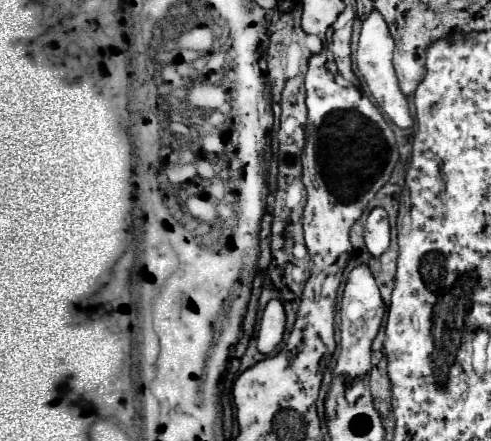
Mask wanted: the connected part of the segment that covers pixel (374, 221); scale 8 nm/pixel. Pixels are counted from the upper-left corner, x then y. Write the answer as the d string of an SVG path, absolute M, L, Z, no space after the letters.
M382 207L374 208L368 215L364 241L368 253L374 257L380 257L388 249L391 241L390 225Z

